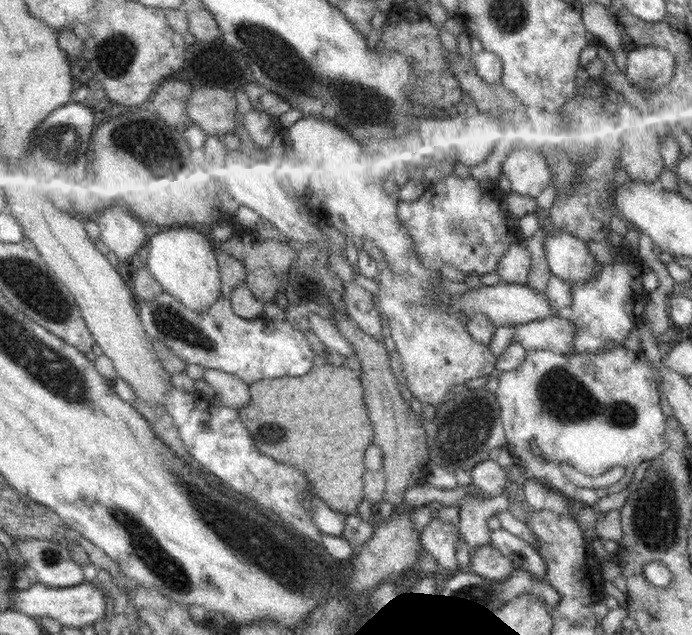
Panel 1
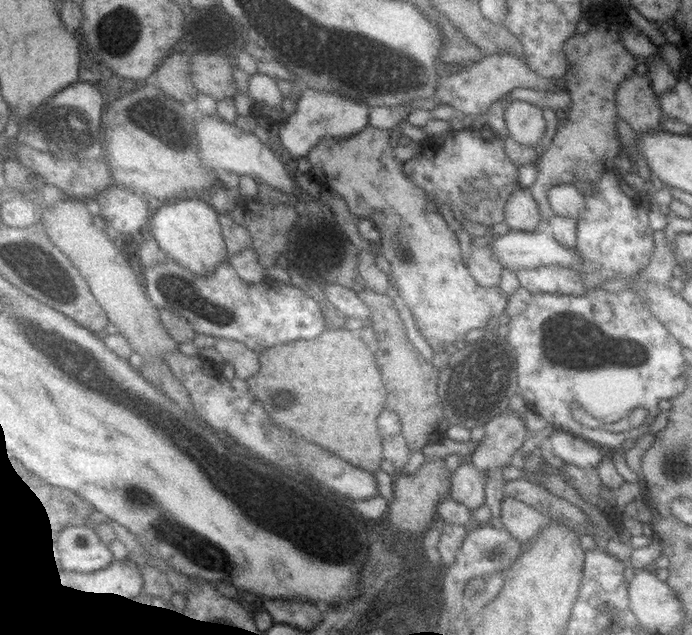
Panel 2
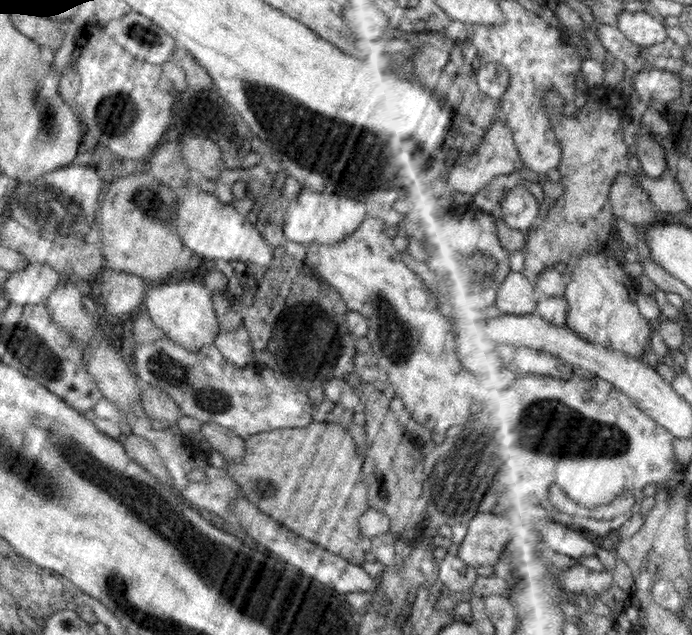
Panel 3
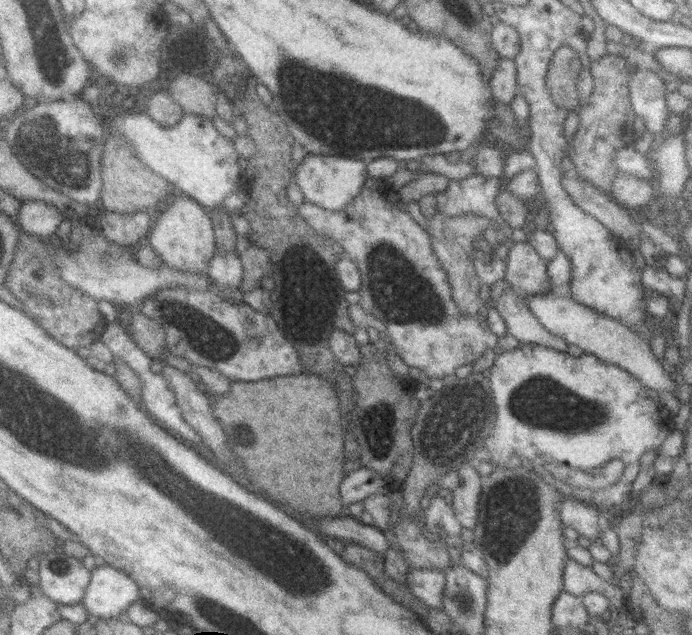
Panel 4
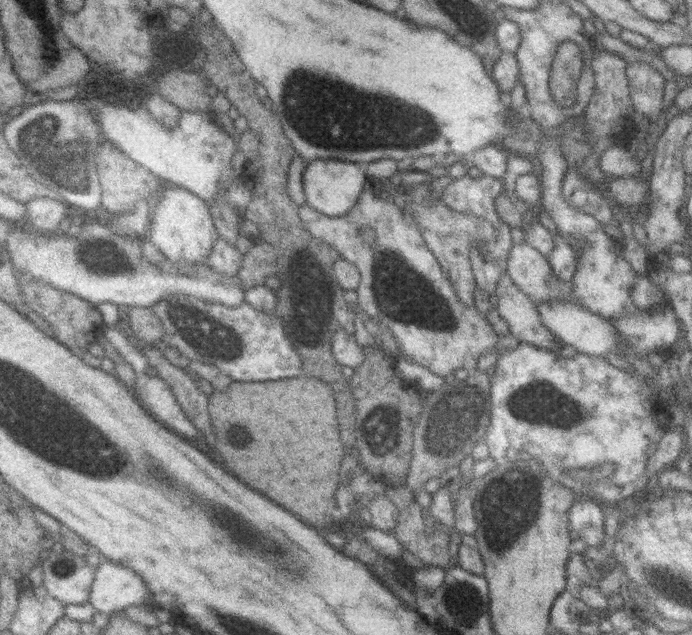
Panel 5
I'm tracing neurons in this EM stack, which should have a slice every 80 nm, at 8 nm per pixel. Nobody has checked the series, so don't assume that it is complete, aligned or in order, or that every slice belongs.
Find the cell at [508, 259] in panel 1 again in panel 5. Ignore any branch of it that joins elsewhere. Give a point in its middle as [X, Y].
[528, 269]

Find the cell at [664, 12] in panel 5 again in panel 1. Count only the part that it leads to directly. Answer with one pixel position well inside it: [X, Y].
[643, 2]

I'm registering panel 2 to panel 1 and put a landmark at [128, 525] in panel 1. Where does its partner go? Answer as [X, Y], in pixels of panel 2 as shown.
[151, 502]

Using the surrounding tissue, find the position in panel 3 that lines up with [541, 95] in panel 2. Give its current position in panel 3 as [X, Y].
[534, 178]

